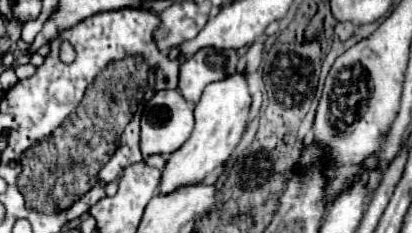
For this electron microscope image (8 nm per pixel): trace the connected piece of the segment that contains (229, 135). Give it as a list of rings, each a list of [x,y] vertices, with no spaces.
[[[235,72],[219,82],[211,82],[205,88],[201,100],[195,104],[193,134],[179,150],[175,150],[167,158],[167,166],[163,170],[159,190],[173,192],[175,188],[183,184],[205,182],[217,170],[217,166],[225,164],[245,132],[247,118],[249,118],[249,106],[251,106],[251,94],[247,86],[247,76],[243,72]]]

